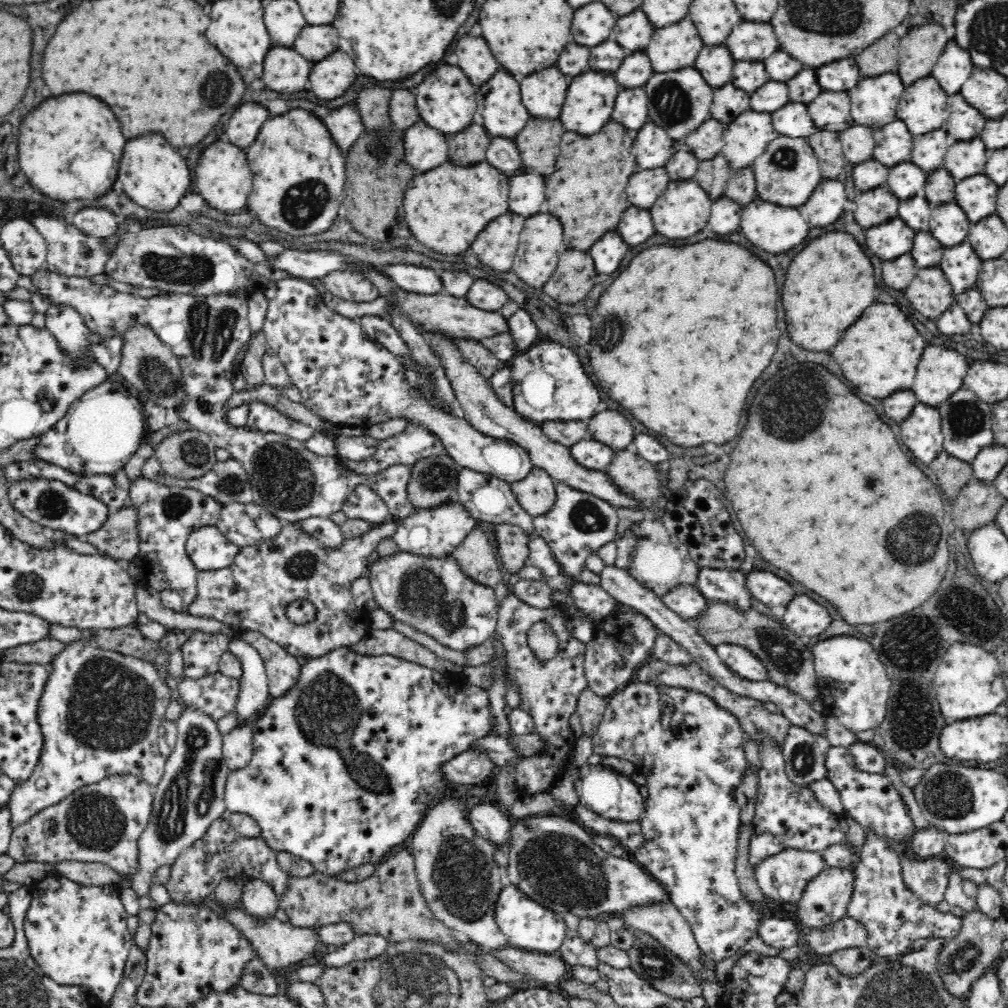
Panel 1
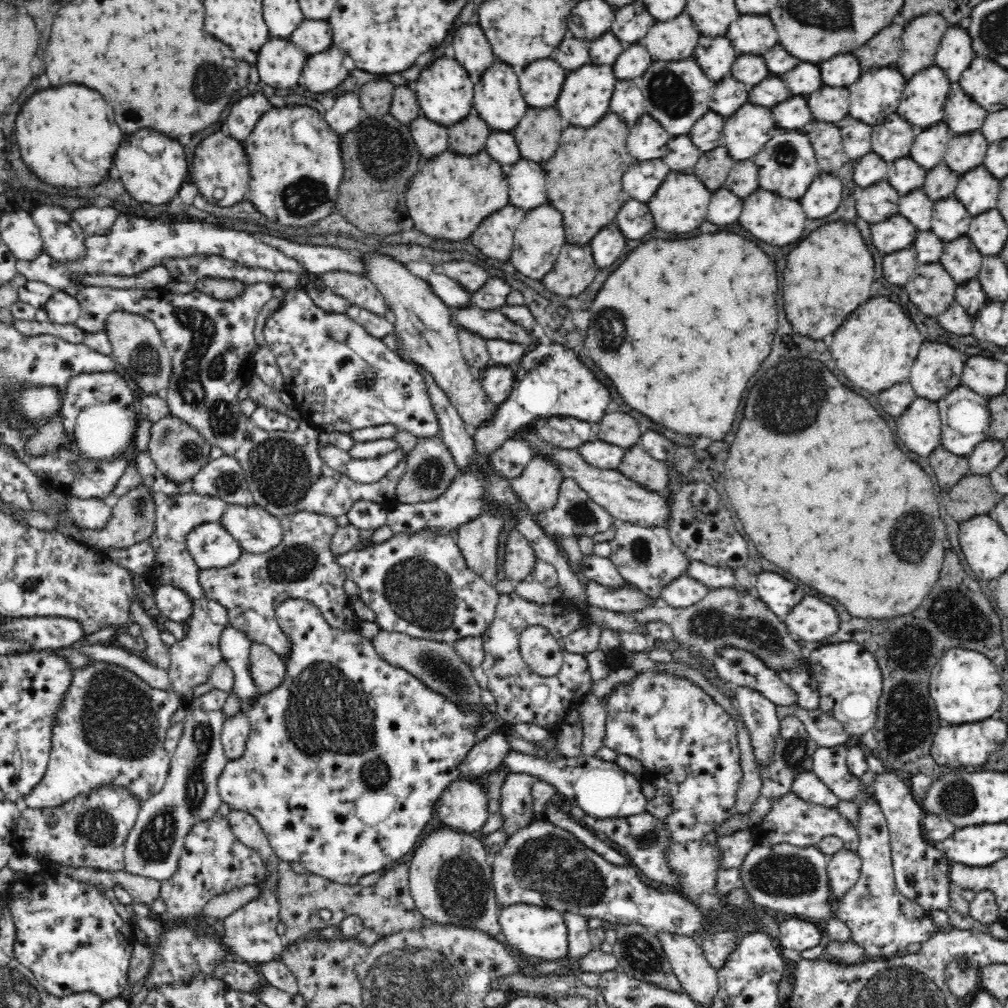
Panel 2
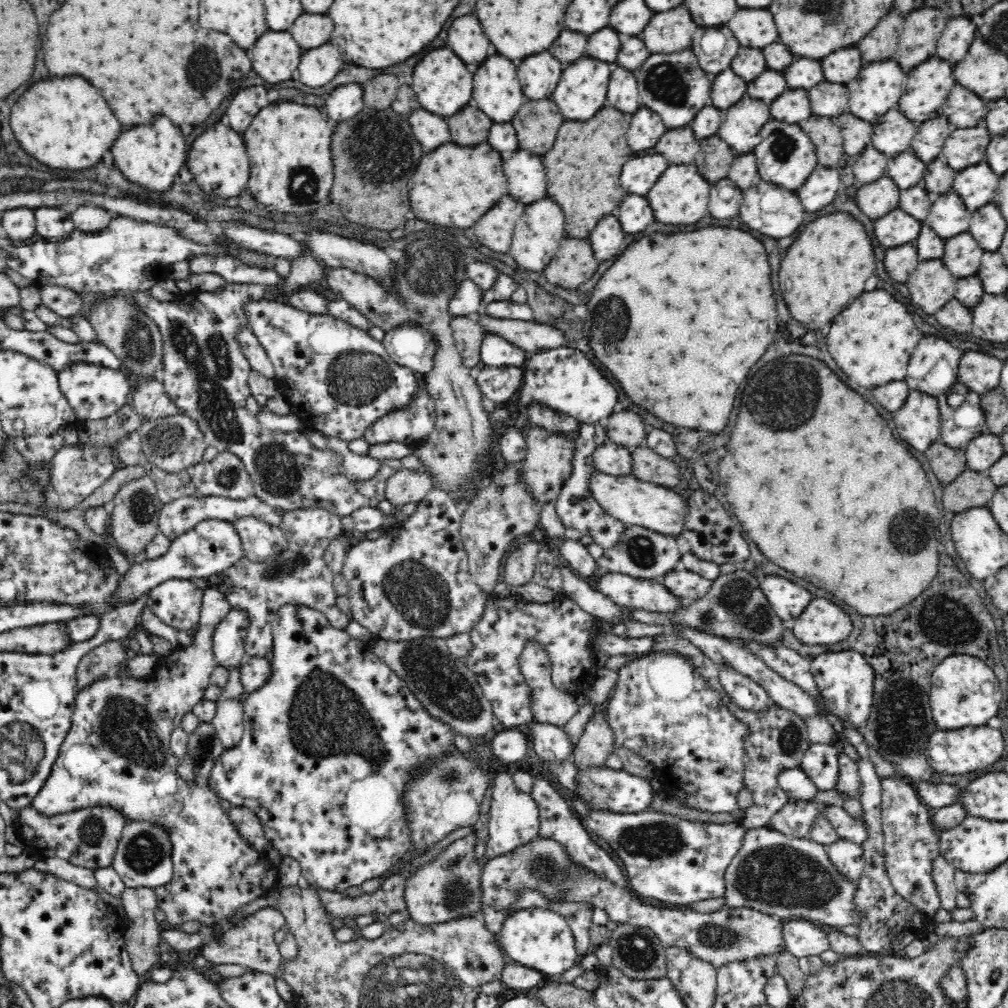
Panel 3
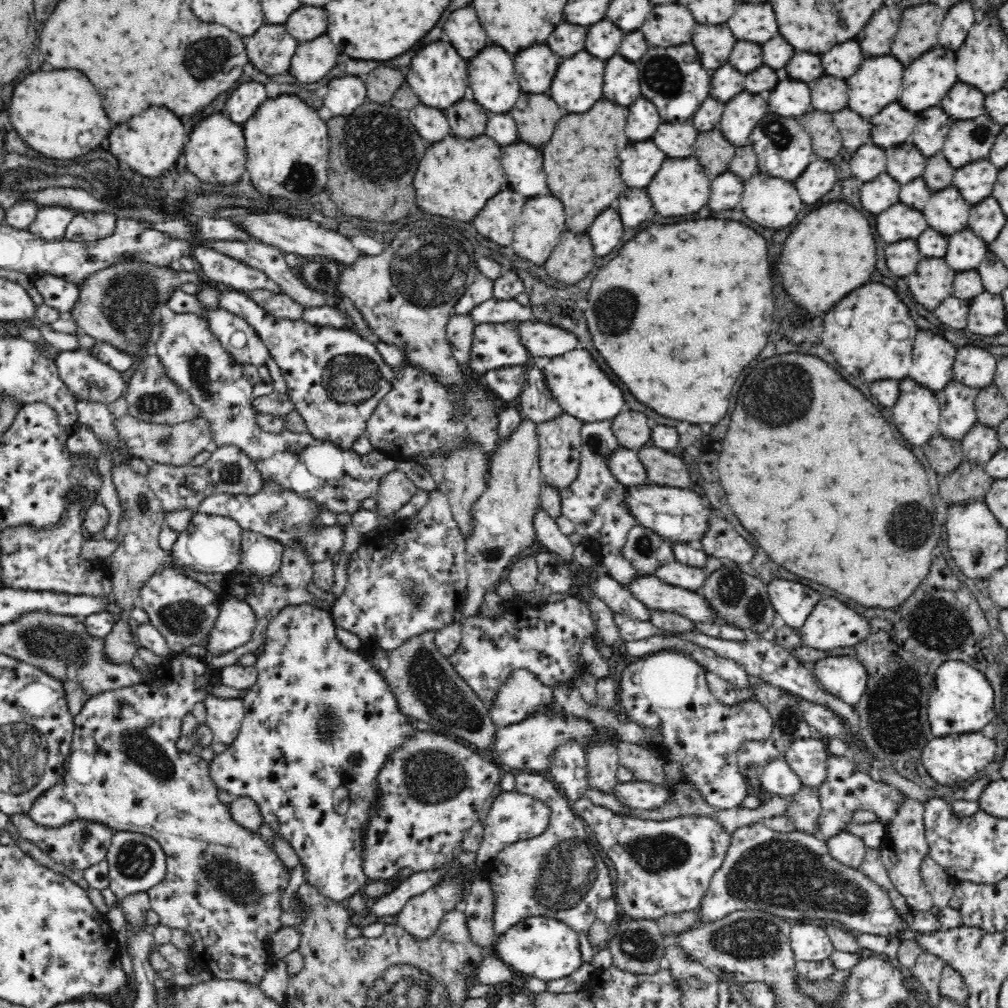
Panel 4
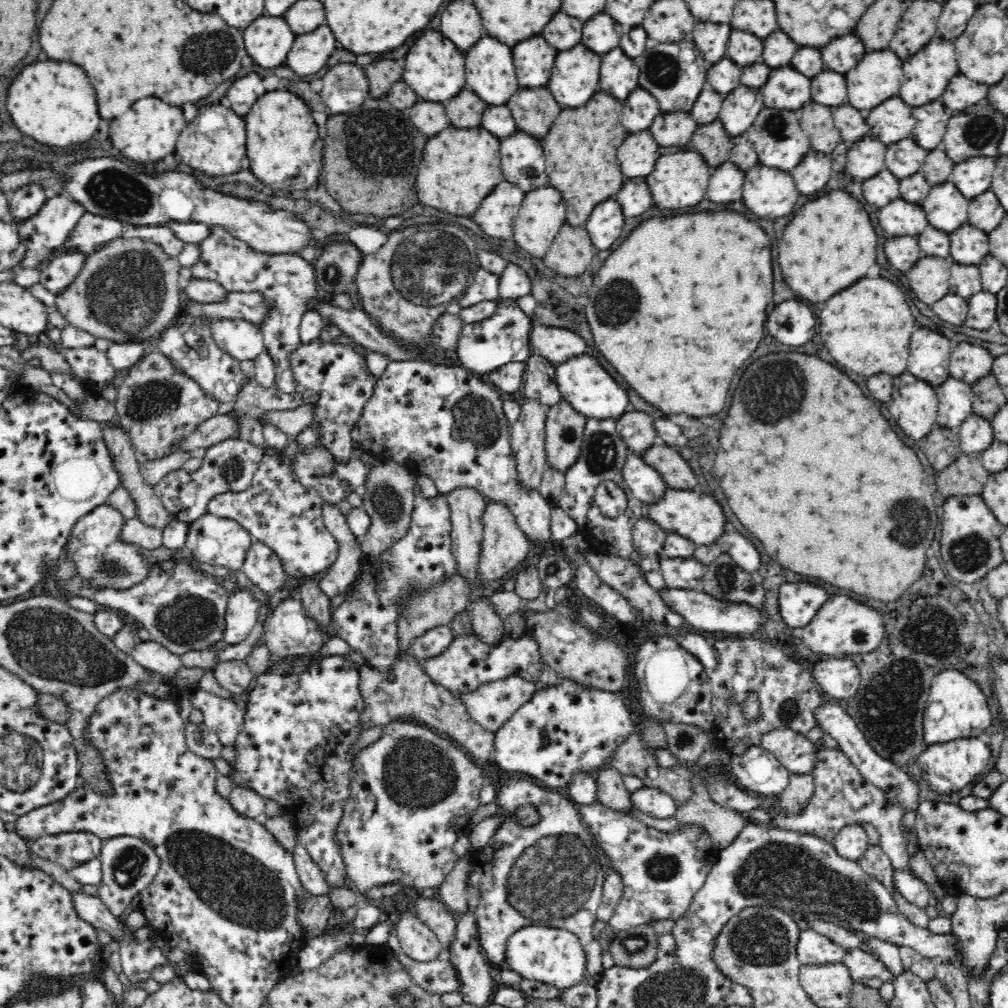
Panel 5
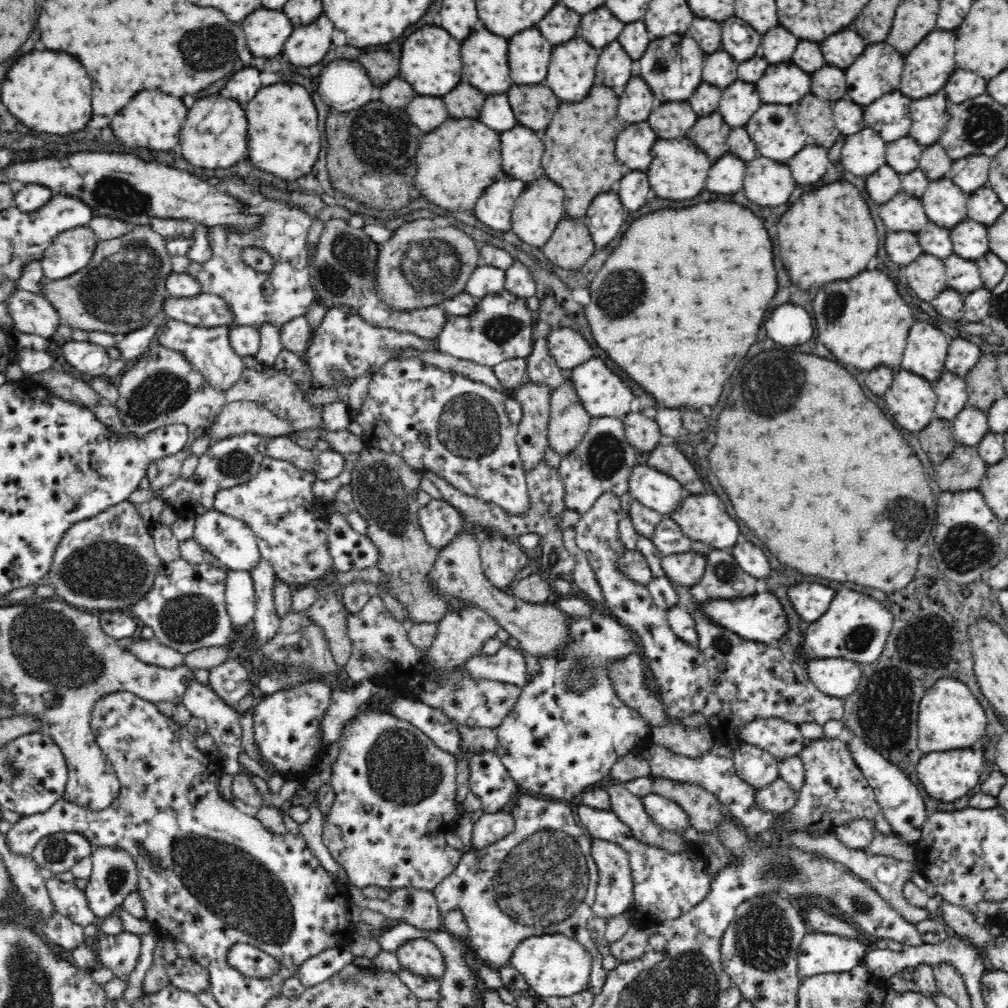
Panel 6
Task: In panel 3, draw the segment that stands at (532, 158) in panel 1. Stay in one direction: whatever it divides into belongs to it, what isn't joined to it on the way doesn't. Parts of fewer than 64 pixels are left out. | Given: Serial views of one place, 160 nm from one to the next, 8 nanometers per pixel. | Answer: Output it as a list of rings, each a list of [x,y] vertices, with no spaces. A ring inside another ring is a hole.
[[[530,100],[512,119],[520,149],[546,154],[554,146],[556,132],[566,118],[550,100]]]

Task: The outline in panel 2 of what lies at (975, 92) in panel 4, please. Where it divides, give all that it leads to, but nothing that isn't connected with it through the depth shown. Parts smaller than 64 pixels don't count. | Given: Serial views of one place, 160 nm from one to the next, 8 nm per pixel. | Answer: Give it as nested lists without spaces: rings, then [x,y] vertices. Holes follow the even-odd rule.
[[[954,82],[950,87],[944,114],[946,114],[944,120],[946,120],[951,134],[974,132],[974,130],[982,128],[984,118],[986,118],[986,110],[982,106],[974,104],[974,100],[970,100],[970,96],[966,96],[962,92],[958,82]]]

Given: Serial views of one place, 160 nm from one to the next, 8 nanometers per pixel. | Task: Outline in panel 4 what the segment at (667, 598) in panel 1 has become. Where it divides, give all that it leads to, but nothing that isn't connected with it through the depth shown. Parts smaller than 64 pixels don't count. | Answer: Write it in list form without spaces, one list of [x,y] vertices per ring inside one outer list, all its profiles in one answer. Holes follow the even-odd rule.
[[[672,560],[670,563],[657,568],[655,575],[665,584],[670,584],[688,591],[699,591],[707,580],[704,569],[676,560]]]

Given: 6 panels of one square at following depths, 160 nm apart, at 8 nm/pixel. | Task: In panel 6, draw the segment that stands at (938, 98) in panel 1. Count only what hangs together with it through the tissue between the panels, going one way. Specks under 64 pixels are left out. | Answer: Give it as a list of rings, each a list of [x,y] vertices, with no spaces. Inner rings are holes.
[[[934,30],[922,40],[922,44],[918,44],[910,54],[906,54],[906,66],[904,66],[902,84],[900,84],[902,94],[916,100],[916,98],[924,98],[924,96],[938,92],[948,82],[950,74],[956,70],[954,42],[956,42],[954,32]]]

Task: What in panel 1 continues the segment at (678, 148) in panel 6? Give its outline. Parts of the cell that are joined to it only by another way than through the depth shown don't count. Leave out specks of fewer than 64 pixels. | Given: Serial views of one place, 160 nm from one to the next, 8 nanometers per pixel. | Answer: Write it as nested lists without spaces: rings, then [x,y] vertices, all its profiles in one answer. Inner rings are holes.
[[[693,179],[689,180],[670,180],[666,188],[666,196],[662,198],[664,202],[656,202],[650,208],[656,232],[660,232],[666,238],[690,238],[696,232],[704,228],[710,216],[710,204],[713,198]]]

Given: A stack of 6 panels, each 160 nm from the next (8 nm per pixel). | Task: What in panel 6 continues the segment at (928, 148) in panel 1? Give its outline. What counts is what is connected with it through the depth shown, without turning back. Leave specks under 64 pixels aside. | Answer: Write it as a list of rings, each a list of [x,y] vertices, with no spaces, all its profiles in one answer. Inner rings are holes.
[[[936,92],[934,96],[926,96],[922,100],[912,100],[910,104],[910,120],[914,120],[910,128],[910,136],[917,140],[920,146],[930,146],[938,142],[942,130],[946,128],[946,94]]]

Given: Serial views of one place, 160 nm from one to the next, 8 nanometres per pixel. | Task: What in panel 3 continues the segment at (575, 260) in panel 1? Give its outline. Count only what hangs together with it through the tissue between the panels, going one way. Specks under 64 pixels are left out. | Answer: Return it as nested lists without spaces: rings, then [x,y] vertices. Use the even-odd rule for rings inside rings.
[[[566,238],[558,247],[554,260],[542,270],[550,284],[562,288],[578,288],[592,278],[598,268],[598,260],[592,254],[592,246],[586,240]]]

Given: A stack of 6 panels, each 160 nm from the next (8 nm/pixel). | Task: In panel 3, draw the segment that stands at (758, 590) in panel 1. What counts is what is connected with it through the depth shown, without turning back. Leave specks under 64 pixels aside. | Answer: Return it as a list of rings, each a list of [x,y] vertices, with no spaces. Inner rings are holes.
[[[766,576],[760,586],[776,615],[790,625],[804,614],[812,600],[812,594],[806,588],[780,576]]]

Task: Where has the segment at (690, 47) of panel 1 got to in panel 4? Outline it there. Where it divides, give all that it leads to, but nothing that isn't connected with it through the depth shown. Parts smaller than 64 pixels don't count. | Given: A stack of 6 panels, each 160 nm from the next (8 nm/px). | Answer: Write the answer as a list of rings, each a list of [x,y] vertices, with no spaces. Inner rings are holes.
[[[660,4],[646,18],[642,32],[654,46],[676,46],[686,44],[692,38],[696,22],[690,10],[682,4]]]

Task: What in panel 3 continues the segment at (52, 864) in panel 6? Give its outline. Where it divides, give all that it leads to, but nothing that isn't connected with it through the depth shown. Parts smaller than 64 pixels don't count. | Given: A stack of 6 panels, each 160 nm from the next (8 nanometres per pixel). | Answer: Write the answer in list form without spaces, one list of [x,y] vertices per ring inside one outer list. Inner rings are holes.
[[[32,806],[17,814],[14,828],[24,836],[26,851],[39,858],[56,857],[90,870],[111,867],[126,824],[122,813],[108,807],[90,807],[46,817]]]

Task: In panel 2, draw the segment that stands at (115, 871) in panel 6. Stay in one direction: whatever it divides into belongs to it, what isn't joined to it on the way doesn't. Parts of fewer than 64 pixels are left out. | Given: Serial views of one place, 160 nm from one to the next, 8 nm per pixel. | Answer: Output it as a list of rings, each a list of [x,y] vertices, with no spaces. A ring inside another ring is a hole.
[[[192,697],[183,705],[188,712],[184,723],[184,733],[178,746],[171,753],[169,771],[160,792],[141,804],[134,826],[130,828],[124,842],[123,869],[128,874],[164,882],[178,869],[184,838],[194,822],[210,818],[222,804],[218,792],[217,780],[229,762],[226,756],[221,733],[225,724],[222,711],[205,711],[200,709]]]

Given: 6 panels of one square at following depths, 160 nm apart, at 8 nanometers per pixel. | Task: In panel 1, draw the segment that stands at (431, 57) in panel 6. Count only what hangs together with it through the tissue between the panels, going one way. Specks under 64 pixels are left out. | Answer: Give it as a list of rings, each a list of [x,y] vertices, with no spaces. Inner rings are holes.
[[[438,66],[432,74],[428,74],[418,86],[416,86],[416,103],[422,120],[442,134],[456,134],[470,126],[474,112],[476,112],[476,100],[474,100],[476,86],[470,84],[466,74],[458,66]]]

